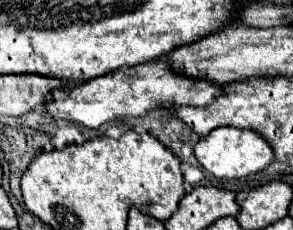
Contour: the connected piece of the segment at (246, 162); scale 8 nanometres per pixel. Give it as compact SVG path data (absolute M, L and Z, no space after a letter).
M217 127L207 137L203 137L195 147L195 157L205 171L219 179L241 179L263 171L275 161L273 147L263 139L263 135L237 127Z

